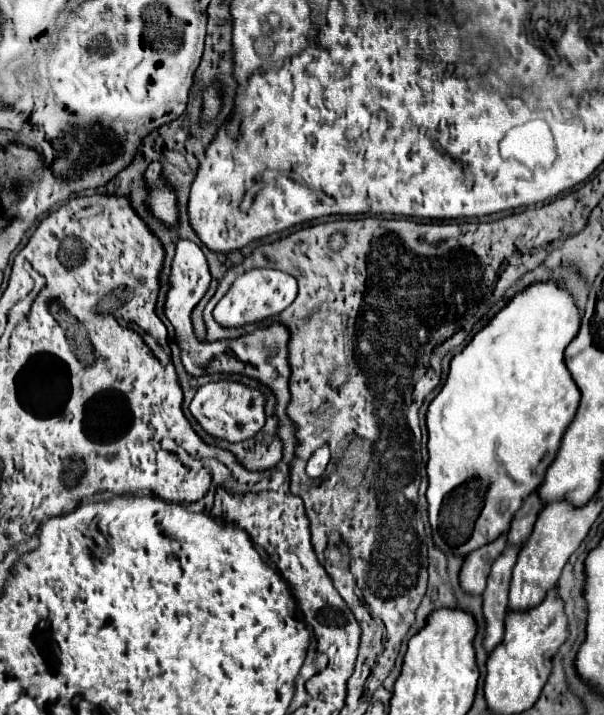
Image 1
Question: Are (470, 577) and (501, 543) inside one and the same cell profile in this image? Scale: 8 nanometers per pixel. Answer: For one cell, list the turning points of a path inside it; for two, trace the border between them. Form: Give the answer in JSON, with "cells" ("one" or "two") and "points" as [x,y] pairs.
{"cells":"one","points":[[484,563]]}

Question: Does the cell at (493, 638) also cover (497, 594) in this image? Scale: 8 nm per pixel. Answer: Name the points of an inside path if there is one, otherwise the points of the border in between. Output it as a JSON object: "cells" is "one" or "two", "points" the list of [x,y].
{"cells":"one","points":[[492,616]]}

